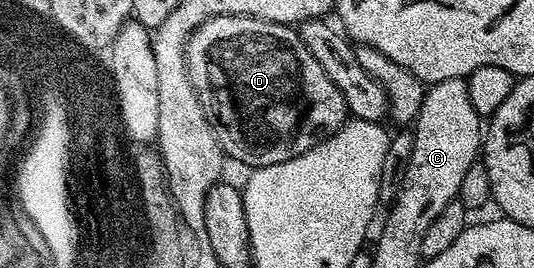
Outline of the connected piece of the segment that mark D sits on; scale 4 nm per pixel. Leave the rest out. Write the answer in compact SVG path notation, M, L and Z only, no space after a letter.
M216 16L207 22L200 24L197 29L189 35L185 41L185 65L189 71L189 81L194 92L197 93L197 100L203 106L203 114L209 119L209 124L221 144L221 151L225 153L230 161L238 160L246 164L246 169L252 170L263 166L275 166L279 162L287 162L331 138L350 119L349 107L345 101L345 95L327 78L327 70L315 62L315 54L311 54L309 47L301 41L301 33L296 27L288 24L275 24L271 20L260 20L254 16Z

